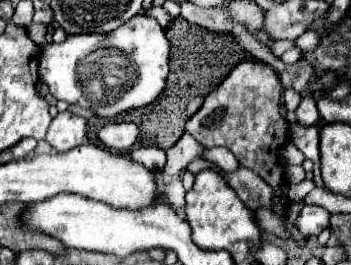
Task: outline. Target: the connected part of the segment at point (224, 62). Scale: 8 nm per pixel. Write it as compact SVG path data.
M177 16L171 20L171 24L165 28L167 40L171 42L171 62L169 62L169 76L167 86L163 94L157 98L157 102L149 104L147 108L139 108L125 118L137 122L139 126L139 144L137 146L159 146L163 150L171 148L181 134L185 132L185 122L195 114L203 98L229 74L237 62L249 60L249 52L241 48L239 42L235 42L229 34L217 34L211 30L205 30L197 24L189 24L185 18Z

